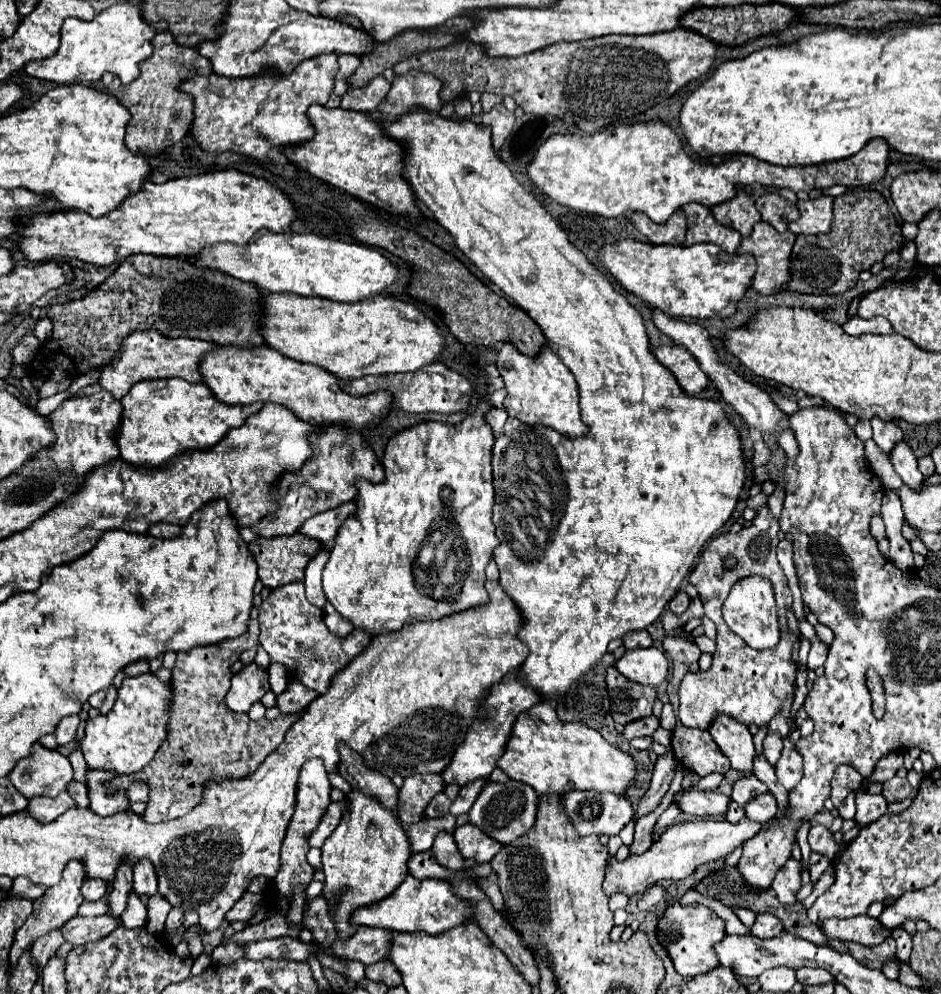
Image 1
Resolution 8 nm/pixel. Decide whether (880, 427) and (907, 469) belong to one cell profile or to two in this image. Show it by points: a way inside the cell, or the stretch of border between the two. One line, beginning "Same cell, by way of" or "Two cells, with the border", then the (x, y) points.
Two cells, with the border (890, 456), (890, 452), (893, 451), (893, 449), (897, 446), (897, 443), (903, 441)

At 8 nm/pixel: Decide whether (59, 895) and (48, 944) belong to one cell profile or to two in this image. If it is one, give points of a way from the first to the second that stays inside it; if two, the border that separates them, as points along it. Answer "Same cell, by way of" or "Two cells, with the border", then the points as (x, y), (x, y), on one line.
Two cells, with the border (31, 946), (38, 938), (41, 938), (43, 935), (49, 934), (51, 931), (61, 928)

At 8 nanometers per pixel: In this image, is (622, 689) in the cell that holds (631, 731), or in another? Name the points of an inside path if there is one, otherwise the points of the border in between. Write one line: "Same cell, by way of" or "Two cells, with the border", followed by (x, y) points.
Two cells, with the border (625, 726), (627, 725), (627, 723), (632, 723), (637, 719), (642, 719), (643, 717), (650, 717), (652, 714)

